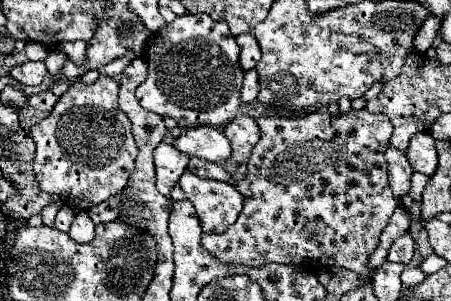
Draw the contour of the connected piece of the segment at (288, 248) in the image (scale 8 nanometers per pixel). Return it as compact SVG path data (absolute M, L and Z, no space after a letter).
M316 109L312 113L302 113L298 117L276 117L276 115L262 115L256 119L258 129L260 129L260 141L254 145L252 155L248 159L248 171L246 177L236 185L236 189L244 197L244 209L238 217L238 221L226 229L222 235L202 235L202 249L210 251L210 255L218 257L218 261L228 263L228 265L246 265L246 267L262 267L268 263L284 263L284 265L300 265L300 267L318 267L318 265L338 265L352 269L354 273L366 277L366 259L378 245L378 237L382 229L388 225L390 215L398 207L398 201L392 197L390 187L388 187L388 169L386 169L386 157L384 151L388 147L388 141L392 137L392 125L386 115L382 113L368 113L366 109L354 111L350 109L348 113L336 113L330 115L324 109Z

